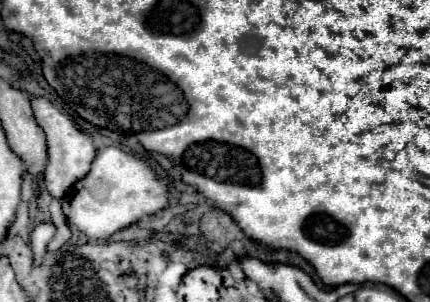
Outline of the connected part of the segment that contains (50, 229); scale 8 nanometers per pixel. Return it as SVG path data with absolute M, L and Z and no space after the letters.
M41 222L35 226L31 234L31 250L33 250L33 266L43 264L43 254L45 254L45 244L51 240L55 234L55 226L51 222Z

